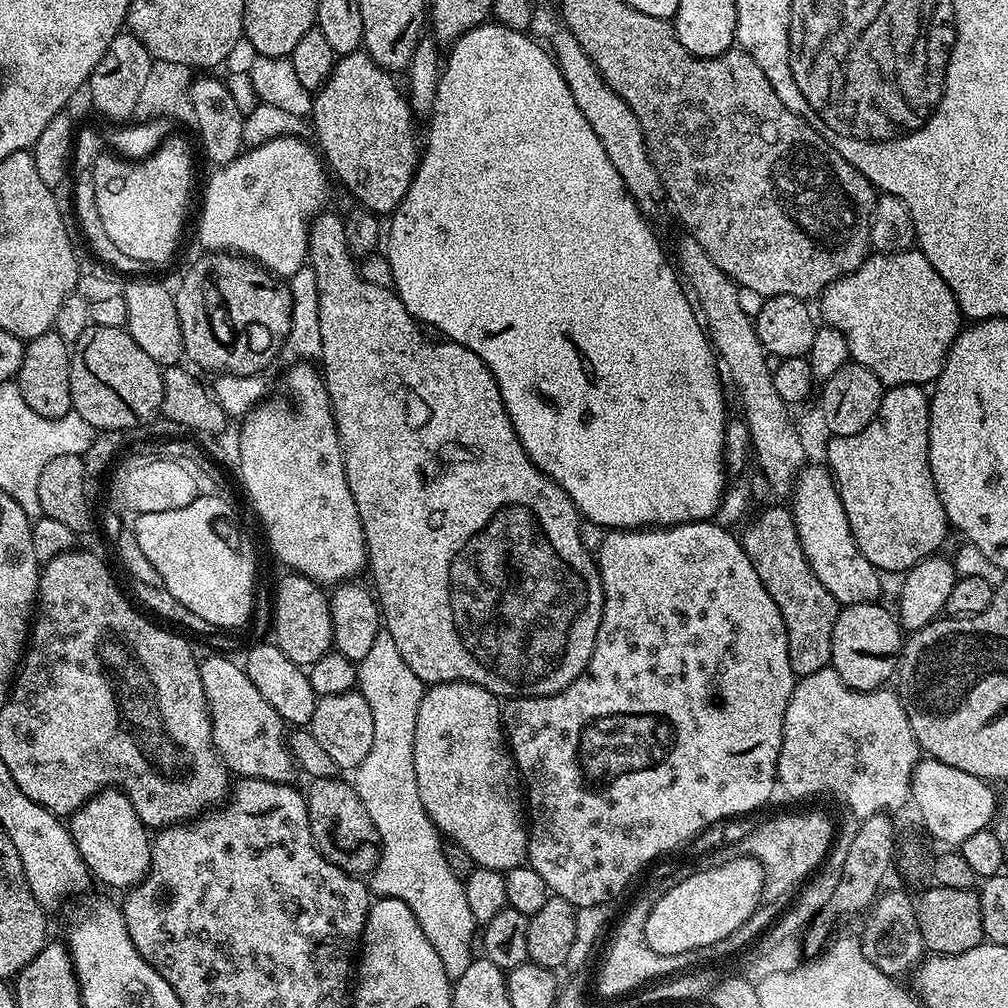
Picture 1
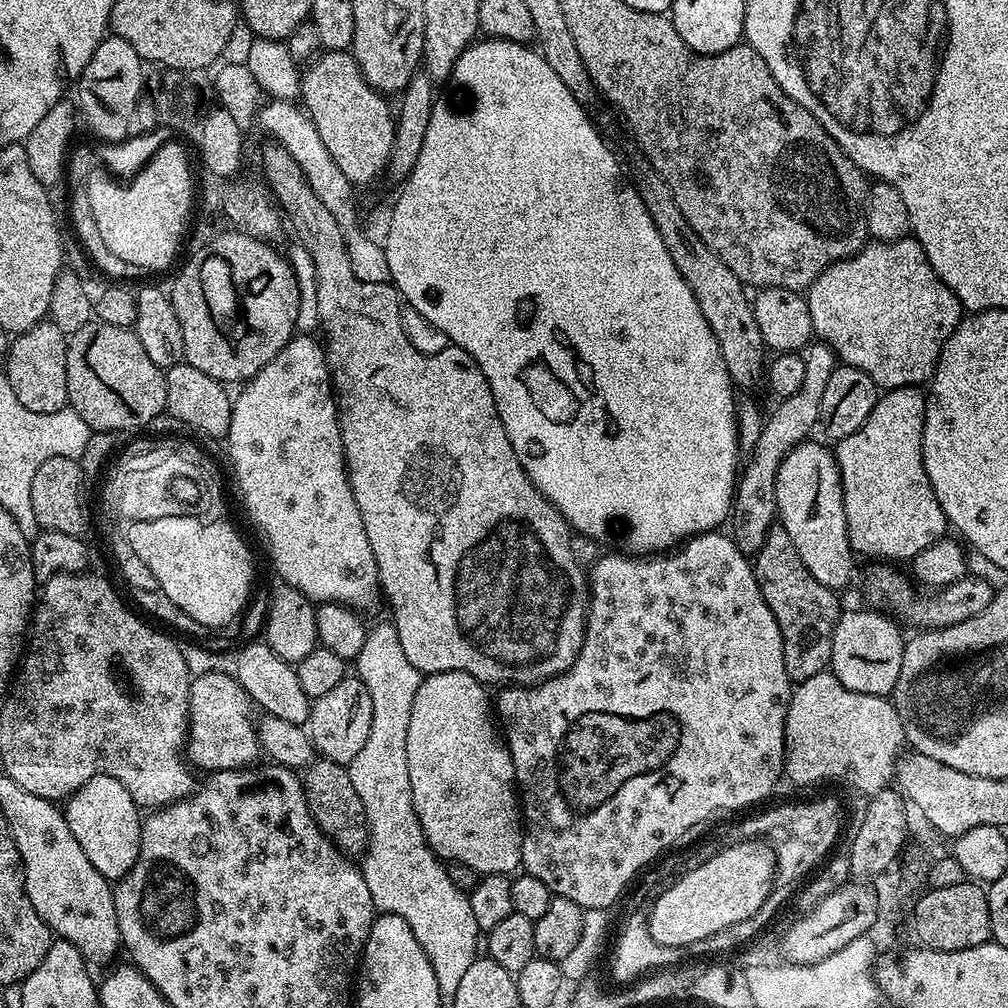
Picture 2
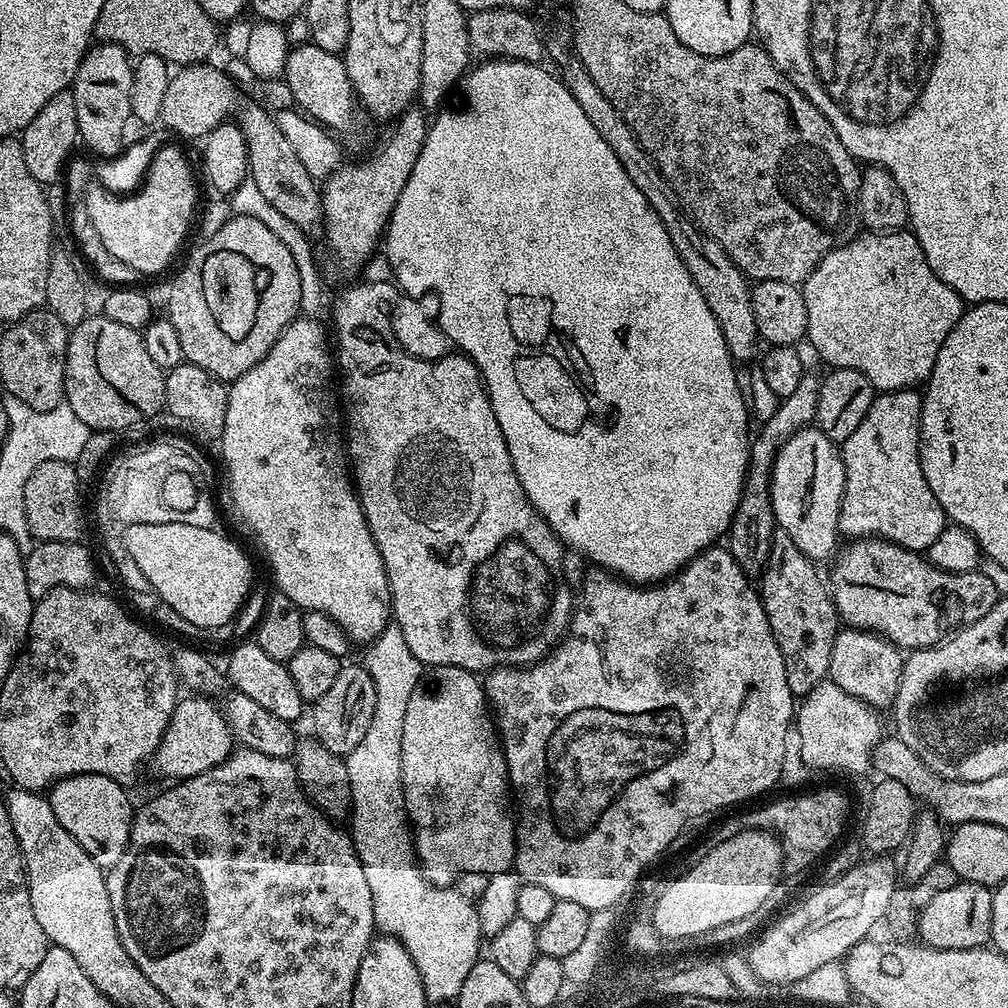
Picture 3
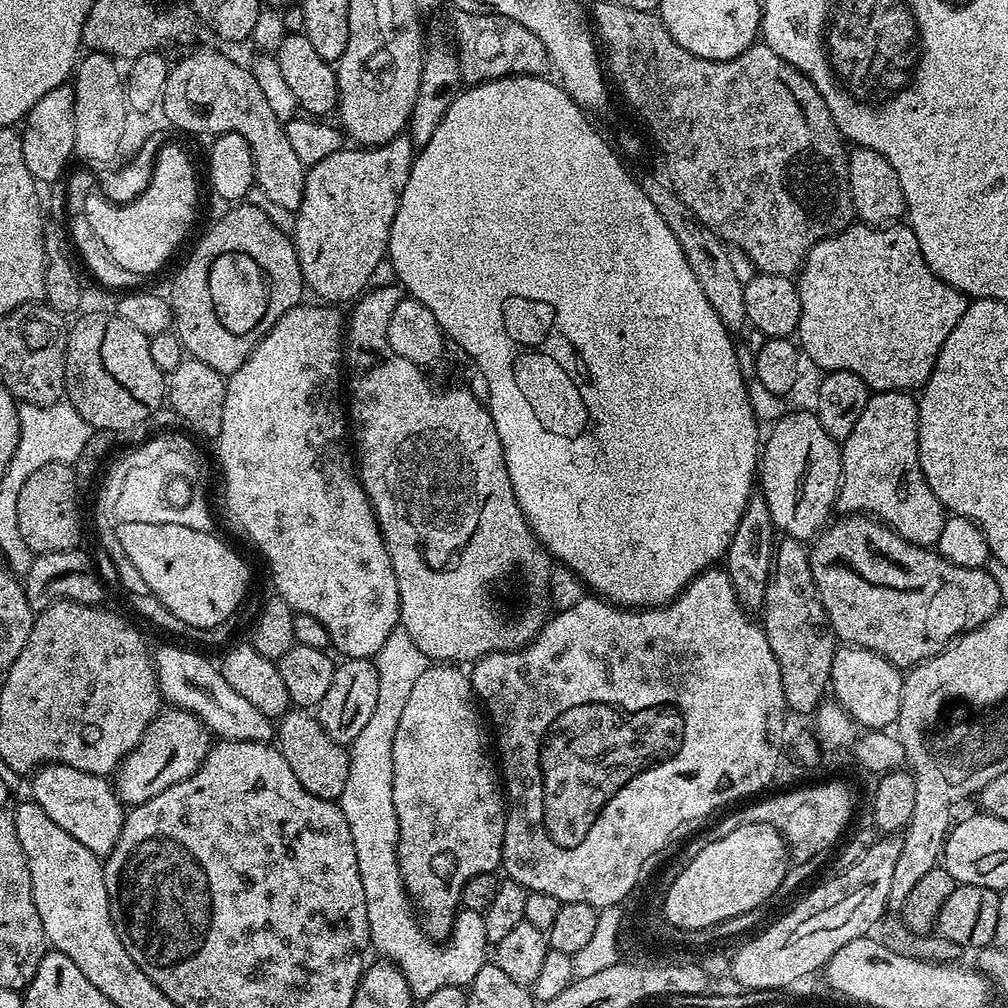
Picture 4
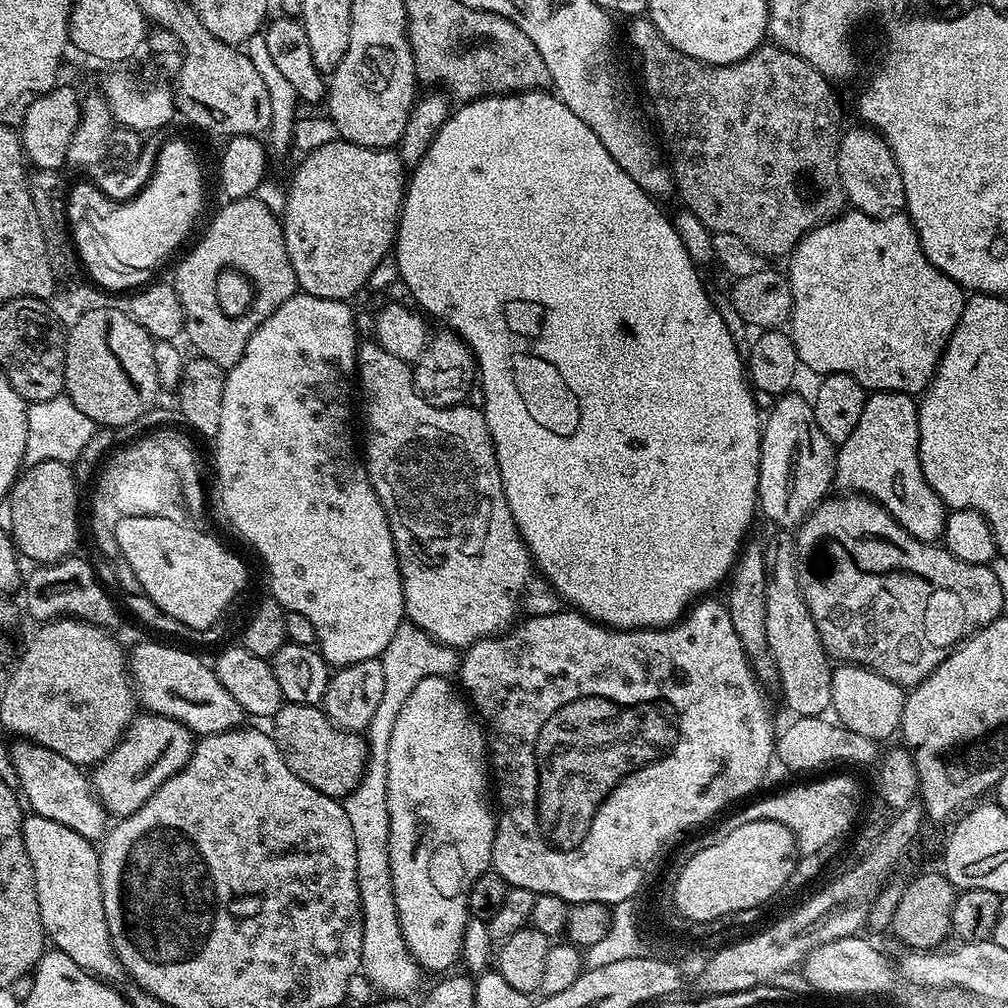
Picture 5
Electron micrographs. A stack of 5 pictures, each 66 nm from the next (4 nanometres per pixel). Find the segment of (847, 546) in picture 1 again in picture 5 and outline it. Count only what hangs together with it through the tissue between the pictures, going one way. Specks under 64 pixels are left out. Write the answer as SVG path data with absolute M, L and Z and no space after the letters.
M785 394L762 420L760 469L756 499L759 511L784 530L795 529L833 491L836 479L836 448L822 434L807 399Z

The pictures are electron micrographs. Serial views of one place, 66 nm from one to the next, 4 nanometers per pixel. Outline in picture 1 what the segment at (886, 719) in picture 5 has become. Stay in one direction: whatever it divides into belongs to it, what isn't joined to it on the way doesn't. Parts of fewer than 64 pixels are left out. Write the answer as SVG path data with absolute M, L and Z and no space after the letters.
M883 603L846 604L841 607L834 622L831 668L850 686L859 692L874 692L883 688L888 679L897 675L900 653L906 639L897 613L883 608Z

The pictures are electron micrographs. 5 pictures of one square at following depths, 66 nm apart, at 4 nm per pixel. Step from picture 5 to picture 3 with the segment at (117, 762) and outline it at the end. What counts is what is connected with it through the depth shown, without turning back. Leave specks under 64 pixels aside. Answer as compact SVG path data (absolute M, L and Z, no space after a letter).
M184 694L176 701L176 709L164 732L162 742L156 748L154 765L168 782L189 780L202 774L232 755L234 739L224 720L221 705L215 699L199 694Z

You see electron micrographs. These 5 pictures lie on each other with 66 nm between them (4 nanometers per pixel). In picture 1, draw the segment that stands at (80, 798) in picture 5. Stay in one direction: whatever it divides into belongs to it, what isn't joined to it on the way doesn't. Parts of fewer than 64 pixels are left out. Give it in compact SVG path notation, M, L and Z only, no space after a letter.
M114 788L92 796L70 817L70 831L89 873L112 888L127 890L143 880L152 861L149 829L138 818L130 798Z

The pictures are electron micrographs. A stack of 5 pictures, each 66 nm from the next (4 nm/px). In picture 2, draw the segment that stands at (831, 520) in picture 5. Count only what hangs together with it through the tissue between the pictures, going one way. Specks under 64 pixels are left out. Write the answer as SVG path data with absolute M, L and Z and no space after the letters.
M892 566L876 567L880 568L872 568L868 572L869 601L867 600L867 603L895 614L901 621L909 620L914 626L913 629L916 630L945 628L954 626L958 622L966 622L966 618L974 618L978 614L982 614L982 610L986 610L986 606L990 606L994 595L994 589L982 578L967 575L963 580L933 591L929 600L916 600L916 592L912 589L913 581L907 575L904 577L902 573L895 572L892 569L895 567Z

